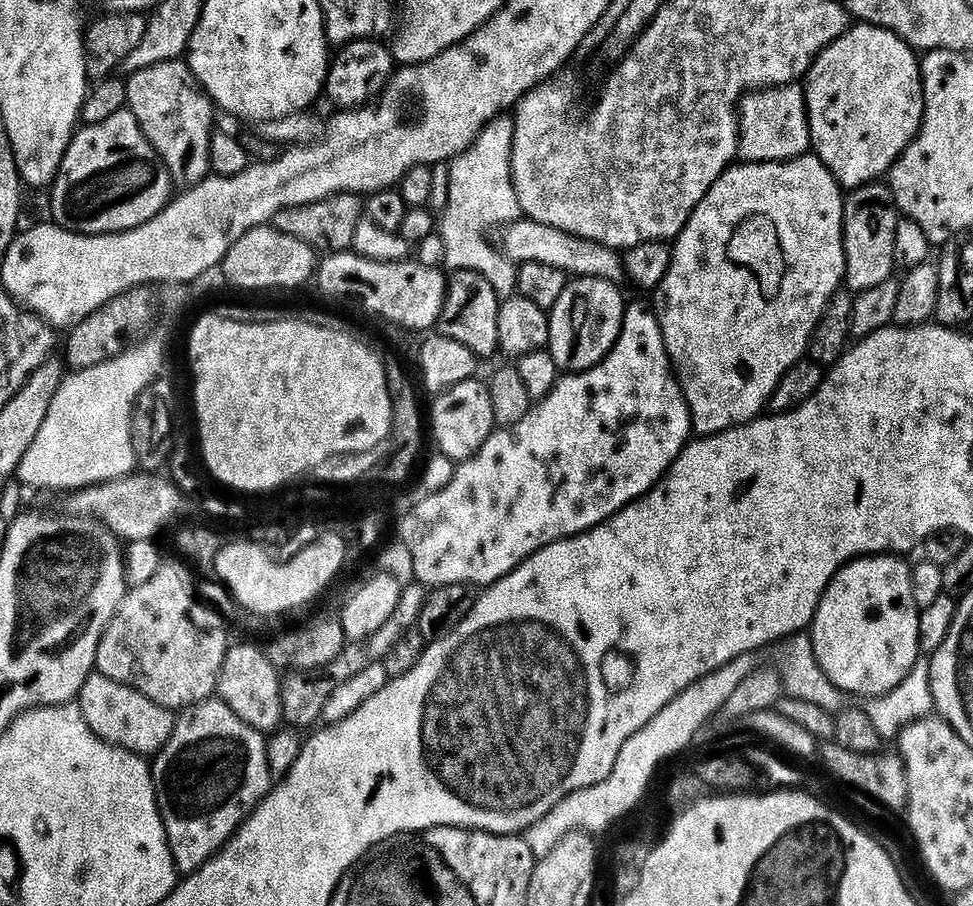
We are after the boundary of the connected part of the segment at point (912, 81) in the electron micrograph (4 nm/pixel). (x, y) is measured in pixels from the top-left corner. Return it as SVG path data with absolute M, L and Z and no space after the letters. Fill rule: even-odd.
M867 22L857 25L857 28L856 25L849 27L812 61L802 84L815 155L836 175L845 190L875 181L883 177L880 176L883 172L884 175L891 173L901 154L920 133L924 121L924 84L920 80L917 53L889 28Z

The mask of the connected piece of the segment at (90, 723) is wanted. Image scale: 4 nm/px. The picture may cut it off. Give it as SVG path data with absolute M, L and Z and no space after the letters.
M94 674L86 678L86 686L78 697L84 703L82 722L102 743L119 748L132 756L155 758L164 751L168 739L172 737L174 727L173 713L167 708L159 708L150 702L141 692L114 682L110 678Z

